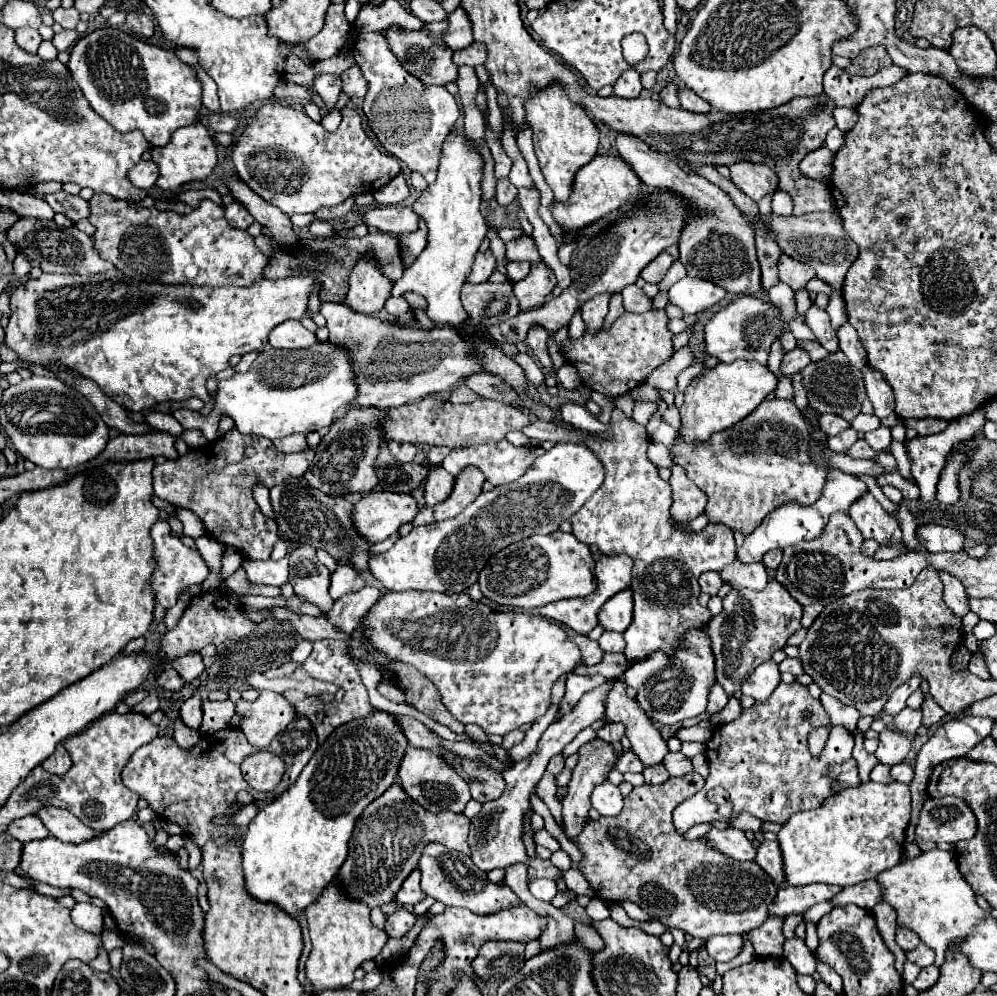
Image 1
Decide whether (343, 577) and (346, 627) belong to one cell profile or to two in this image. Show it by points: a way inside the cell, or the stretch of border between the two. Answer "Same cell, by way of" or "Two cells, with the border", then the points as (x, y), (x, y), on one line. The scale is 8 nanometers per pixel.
Two cells, with the border (335, 600), (340, 599), (342, 596), (345, 596), (346, 594), (361, 590), (366, 585)

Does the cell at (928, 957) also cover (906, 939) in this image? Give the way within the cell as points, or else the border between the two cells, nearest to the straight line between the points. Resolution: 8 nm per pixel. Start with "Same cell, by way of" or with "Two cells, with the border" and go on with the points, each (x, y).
Two cells, with the border (907, 950), (915, 948), (917, 947), (917, 945), (922, 944)

